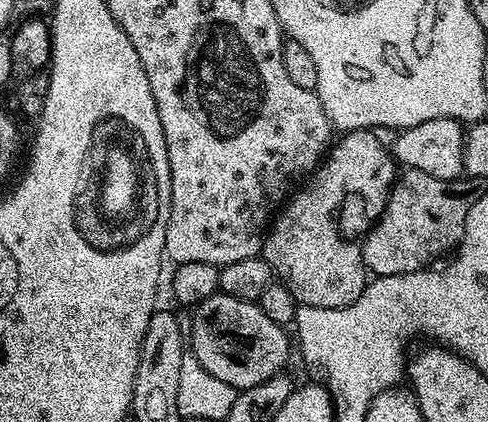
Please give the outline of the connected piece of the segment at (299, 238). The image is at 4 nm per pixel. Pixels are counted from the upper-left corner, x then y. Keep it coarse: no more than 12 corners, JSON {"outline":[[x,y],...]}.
{"outline":[[349,129],[275,214],[264,262],[297,306],[362,295],[360,240],[396,158]]}

